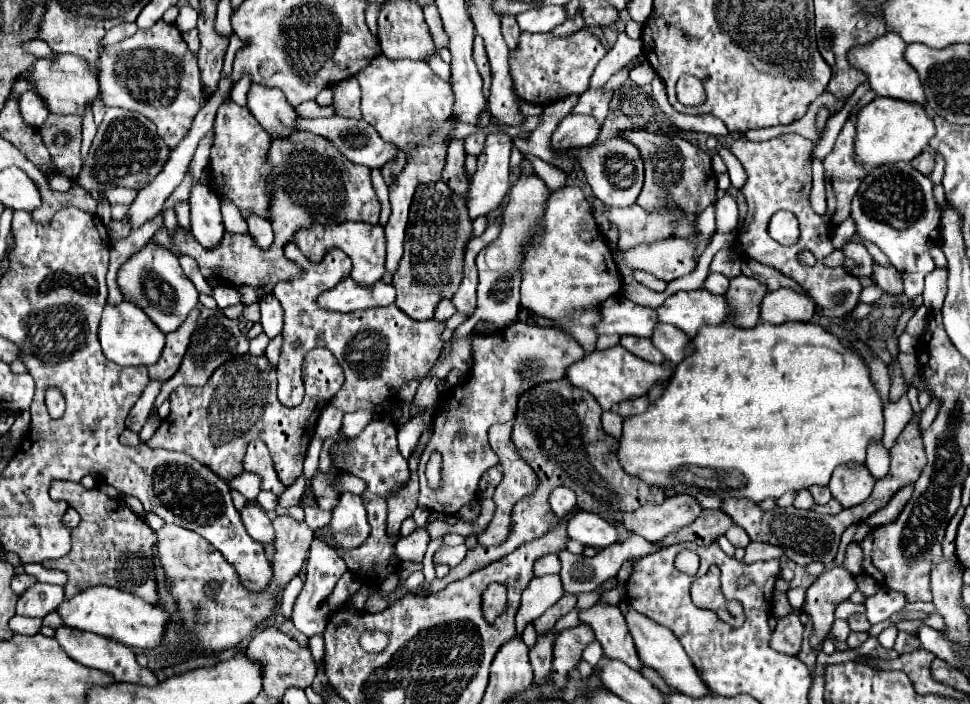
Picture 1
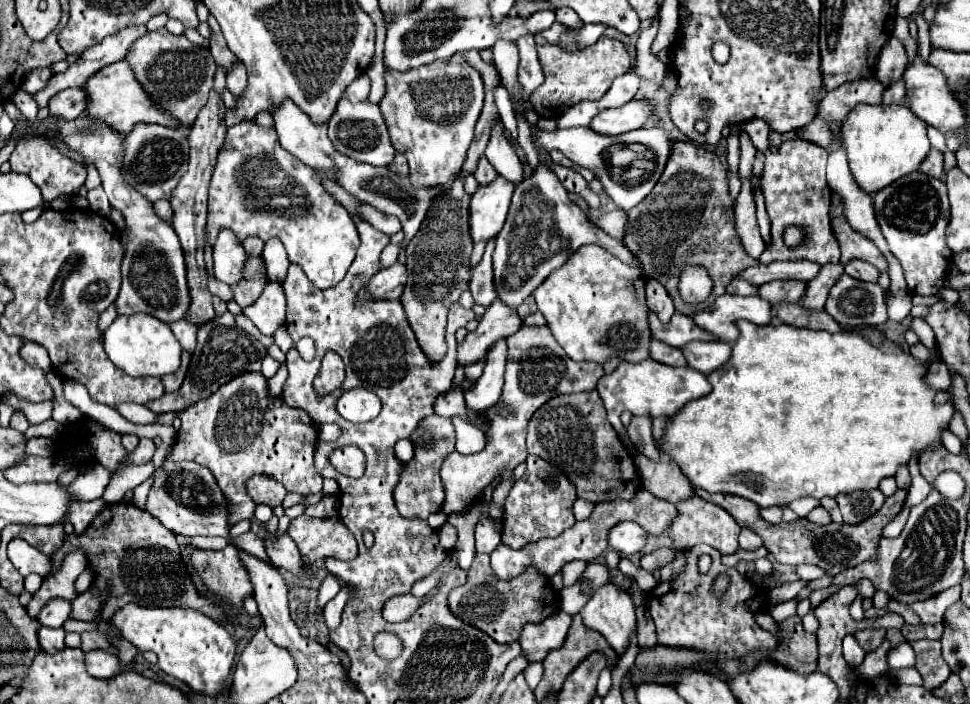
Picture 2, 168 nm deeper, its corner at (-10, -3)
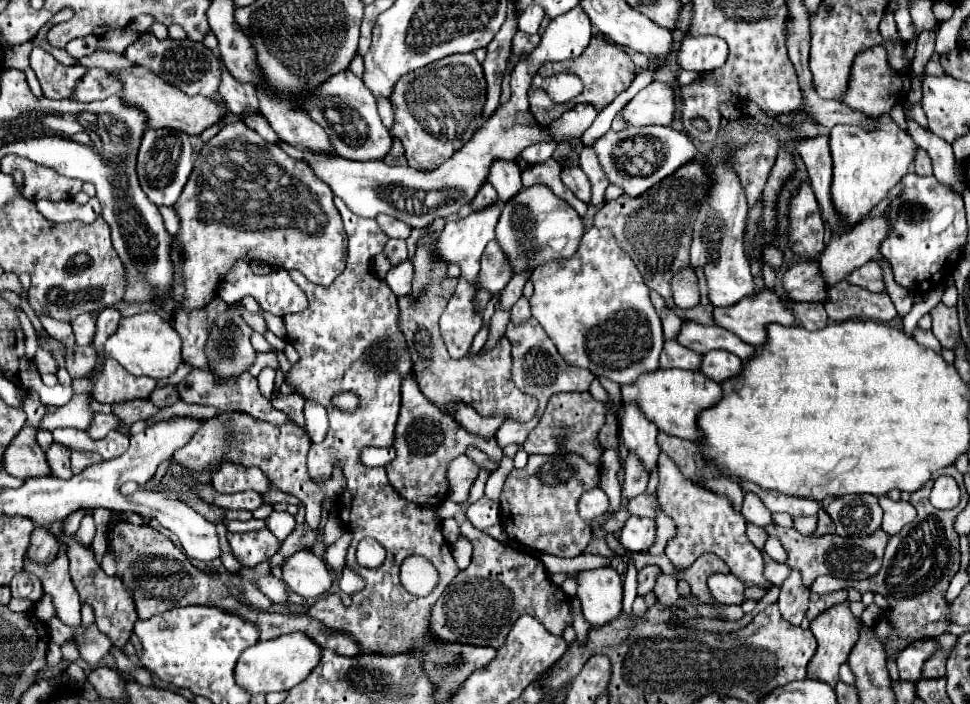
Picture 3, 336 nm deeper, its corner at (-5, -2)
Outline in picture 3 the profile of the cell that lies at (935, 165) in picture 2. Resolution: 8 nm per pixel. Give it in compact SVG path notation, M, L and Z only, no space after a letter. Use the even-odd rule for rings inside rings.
M919 149L919 151L917 151L915 161L913 161L913 171L919 173L919 175L933 175L931 161L929 161L929 155L925 153L925 149Z

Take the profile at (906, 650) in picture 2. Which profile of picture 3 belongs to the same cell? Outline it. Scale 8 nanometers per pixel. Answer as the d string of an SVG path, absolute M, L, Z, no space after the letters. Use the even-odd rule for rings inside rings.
M921 639L905 647L897 657L899 675L905 681L919 681L921 679L921 665L925 663L925 657L937 649L937 643L933 639Z

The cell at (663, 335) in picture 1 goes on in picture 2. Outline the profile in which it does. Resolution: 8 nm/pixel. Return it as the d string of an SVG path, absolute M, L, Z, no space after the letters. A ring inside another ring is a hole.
M690 342L682 348L682 352L688 360L688 366L706 376L730 360L730 344L726 342Z

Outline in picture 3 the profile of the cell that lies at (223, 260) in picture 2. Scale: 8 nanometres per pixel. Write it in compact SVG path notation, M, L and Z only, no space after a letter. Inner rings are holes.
M237 259L237 261L233 263L233 267L231 267L229 273L225 275L225 279L223 279L217 295L219 295L225 303L235 303L235 301L241 301L245 295L251 295L251 297L257 299L257 303L259 303L265 311L269 311L269 313L273 313L273 315L279 315L279 317L283 317L283 315L287 315L287 313L297 313L297 311L305 309L305 305L307 305L305 295L301 293L301 289L297 289L297 285L293 285L293 281L291 281L291 277L289 277L289 273L287 273L285 269L273 269L269 275L263 275L263 277L261 277L261 275L255 275L255 273L251 271L249 263L241 261L241 259Z

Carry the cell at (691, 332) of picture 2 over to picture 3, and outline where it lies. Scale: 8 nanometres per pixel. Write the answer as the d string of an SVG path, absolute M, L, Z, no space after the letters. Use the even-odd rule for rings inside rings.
M683 321L675 341L697 353L725 349L741 357L743 361L745 357L751 357L755 353L751 345L743 343L739 337L733 337L733 333L729 333L727 329L719 329L717 325L697 325L695 321Z

